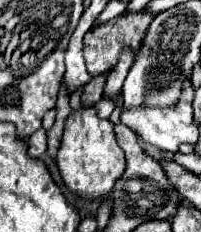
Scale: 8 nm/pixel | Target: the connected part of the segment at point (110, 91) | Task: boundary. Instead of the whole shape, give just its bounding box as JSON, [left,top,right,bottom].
[103,48,133,108]

